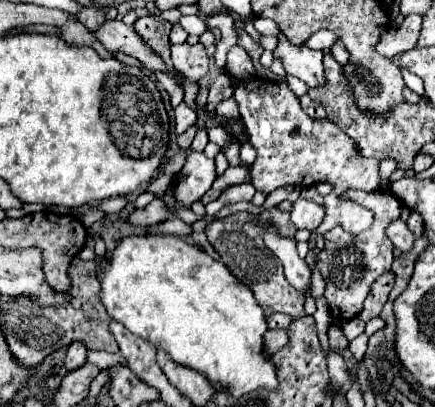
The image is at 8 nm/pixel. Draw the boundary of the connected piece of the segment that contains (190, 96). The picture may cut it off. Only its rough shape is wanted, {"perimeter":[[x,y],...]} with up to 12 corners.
{"perimeter":[[180,73],[178,79],[184,85],[184,101],[196,109],[198,83],[186,81]]}

